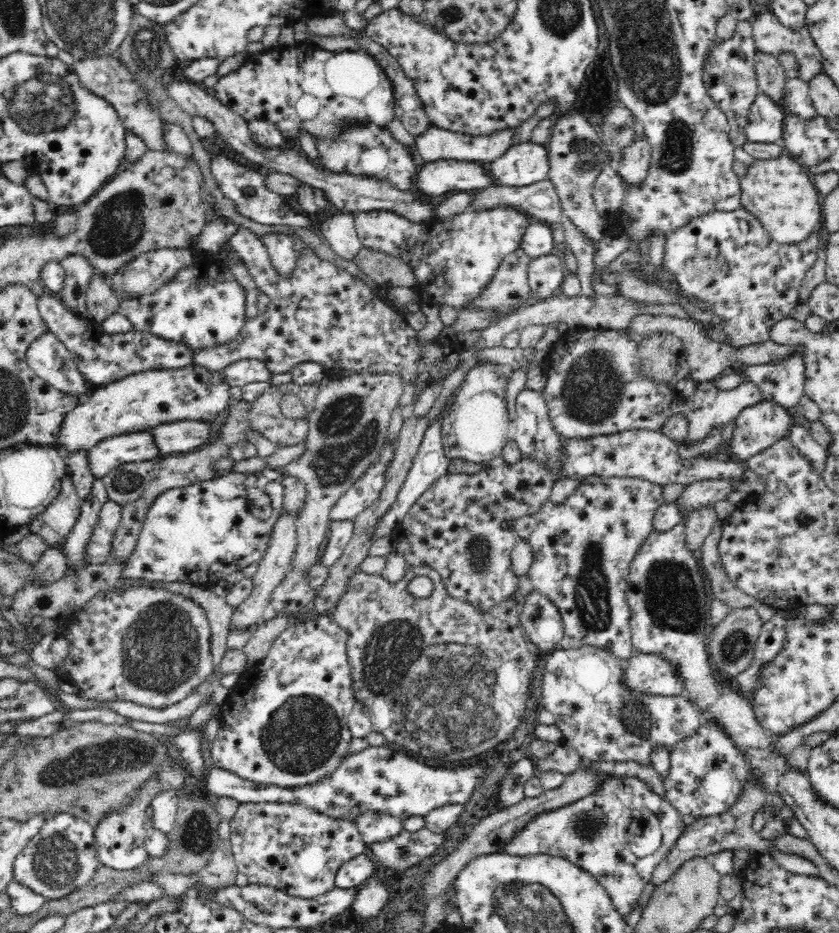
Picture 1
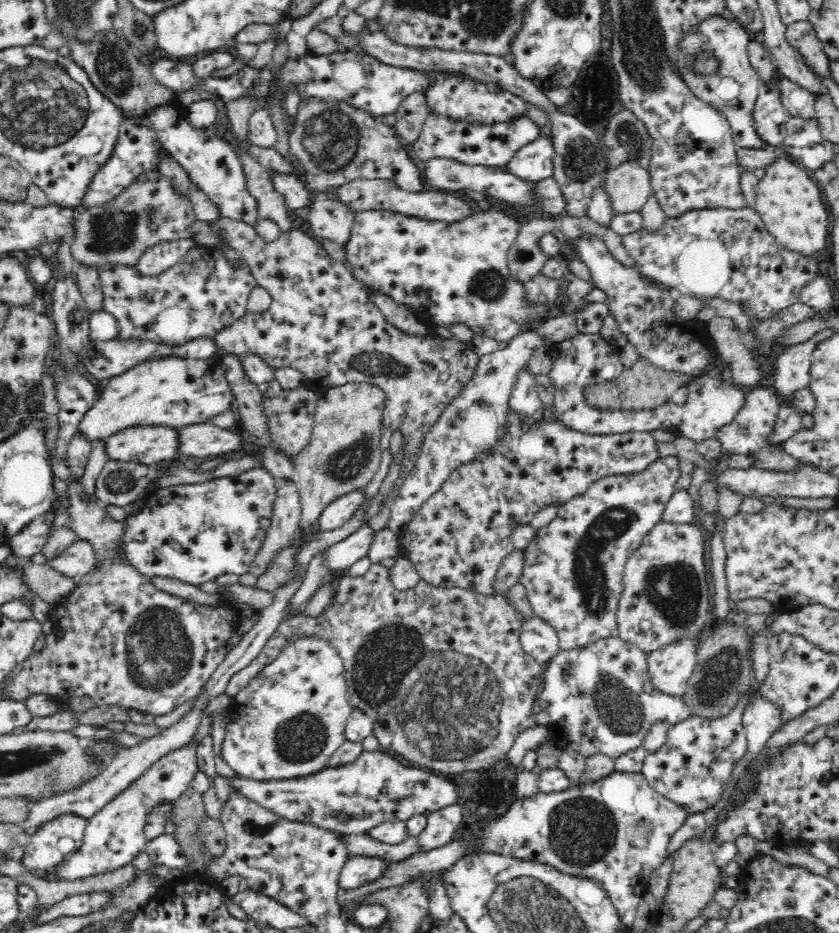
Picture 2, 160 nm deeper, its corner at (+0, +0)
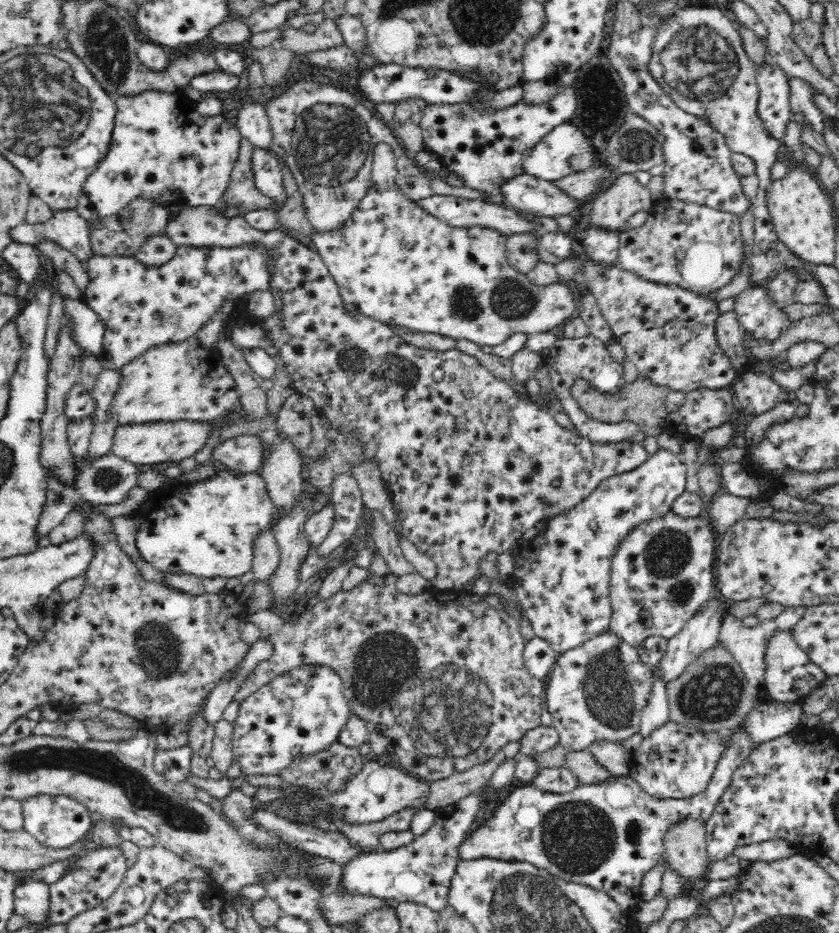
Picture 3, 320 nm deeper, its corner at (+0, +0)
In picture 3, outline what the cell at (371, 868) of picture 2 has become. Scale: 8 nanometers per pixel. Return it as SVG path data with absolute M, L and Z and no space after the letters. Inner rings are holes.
M506 759L478 790L470 792L462 800L456 800L437 810L437 817L431 829L416 837L408 846L396 850L359 854L343 865L341 884L351 893L374 896L390 900L396 905L416 903L428 906L435 911L444 910L449 905L449 890L455 875L459 857L459 846L470 832L471 824L479 814L485 792L490 789L500 790L512 783L516 759Z

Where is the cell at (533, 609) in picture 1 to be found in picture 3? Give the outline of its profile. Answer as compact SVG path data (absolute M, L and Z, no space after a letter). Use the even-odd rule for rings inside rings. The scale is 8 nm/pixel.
M535 637L525 643L523 657L528 673L542 681L556 664L558 656L548 642Z

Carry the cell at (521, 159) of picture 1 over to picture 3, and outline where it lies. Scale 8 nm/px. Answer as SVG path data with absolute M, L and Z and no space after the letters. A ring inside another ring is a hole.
M572 122L560 124L531 148L523 169L526 174L550 182L562 180L575 172L569 161L571 156L588 151L596 152L578 126Z

